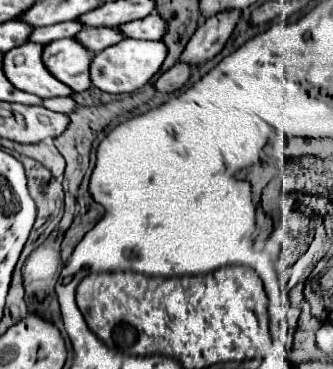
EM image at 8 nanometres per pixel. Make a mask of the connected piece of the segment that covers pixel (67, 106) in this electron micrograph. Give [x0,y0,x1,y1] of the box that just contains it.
[43,97,79,113]

